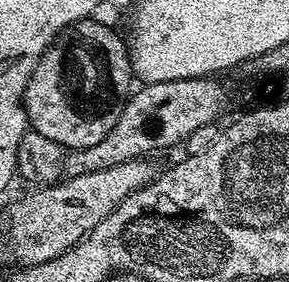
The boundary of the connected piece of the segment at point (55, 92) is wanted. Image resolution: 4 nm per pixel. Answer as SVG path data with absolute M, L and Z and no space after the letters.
M93 17L81 18L79 22L66 27L40 55L26 86L24 105L27 123L33 130L58 142L67 151L83 150L92 148L92 144L100 144L100 140L112 132L132 90L130 52L123 35L121 38L113 34L104 23L94 21Z

